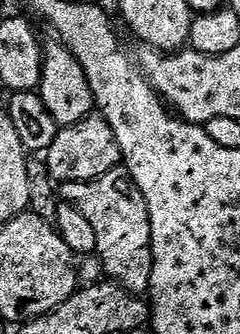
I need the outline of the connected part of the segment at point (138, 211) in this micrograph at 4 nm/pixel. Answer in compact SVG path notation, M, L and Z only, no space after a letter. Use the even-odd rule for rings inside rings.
M116 168L92 182L64 182L57 193L66 205L77 208L93 224L93 232L97 232L95 254L103 261L104 275L136 296L146 295L153 272L151 225L145 196L141 196L131 173Z

